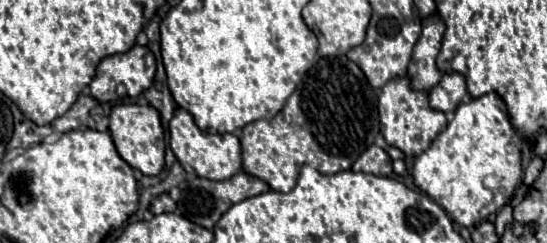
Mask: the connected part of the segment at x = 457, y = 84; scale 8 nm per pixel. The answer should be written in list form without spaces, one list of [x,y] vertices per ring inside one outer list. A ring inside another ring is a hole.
[[[445,73],[437,87],[429,93],[429,107],[441,113],[455,111],[467,97],[465,77],[457,73]]]

